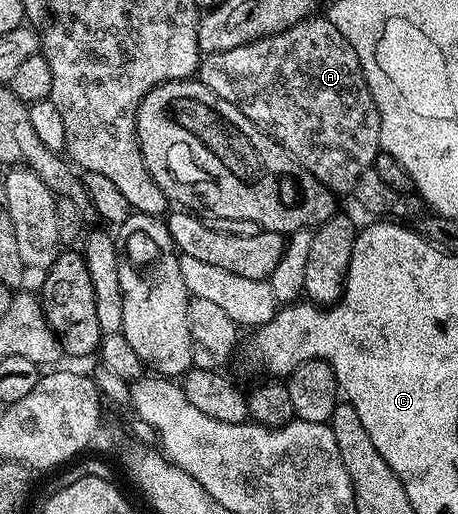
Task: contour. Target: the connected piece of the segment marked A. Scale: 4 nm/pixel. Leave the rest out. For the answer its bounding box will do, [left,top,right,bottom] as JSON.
[199,16,381,194]

